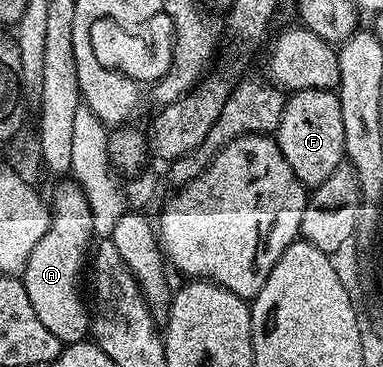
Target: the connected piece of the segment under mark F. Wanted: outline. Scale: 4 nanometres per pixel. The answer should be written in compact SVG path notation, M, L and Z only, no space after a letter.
M296 90L283 103L277 141L289 168L304 187L320 186L345 162L345 124L341 124L341 104L335 90Z

